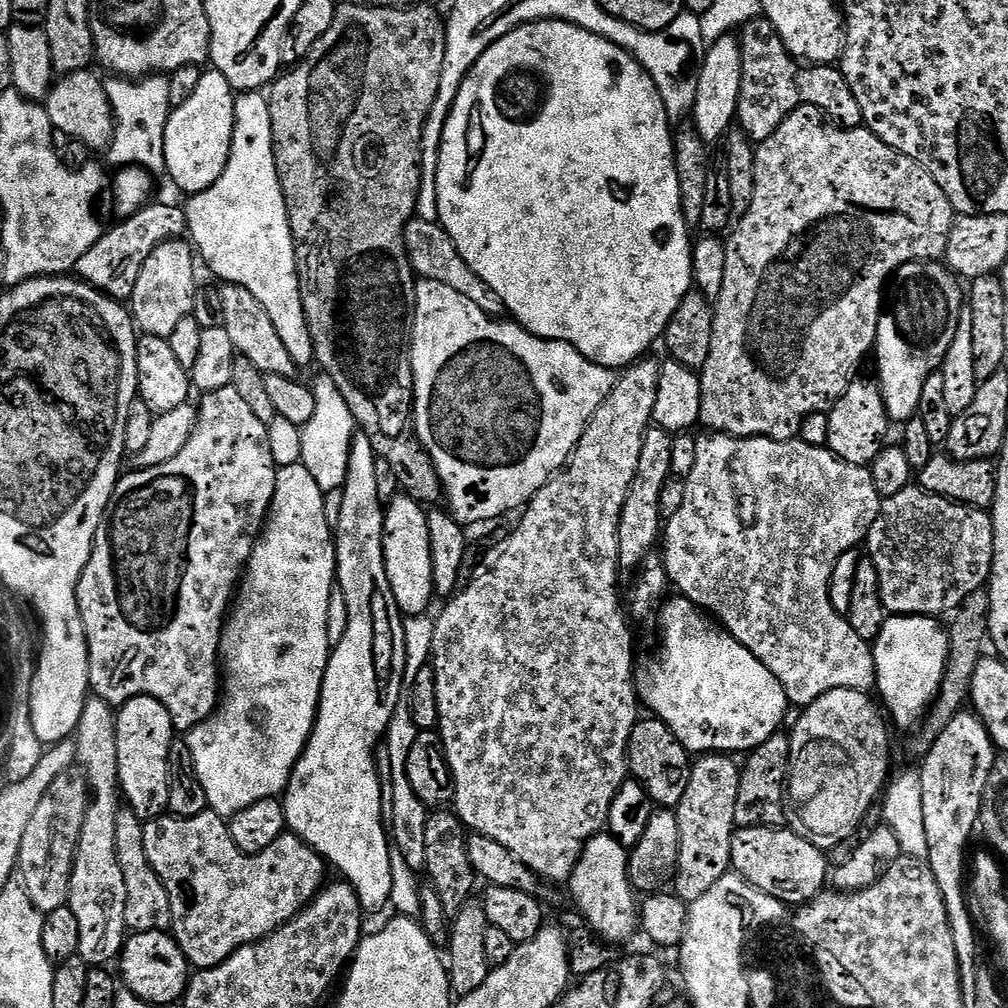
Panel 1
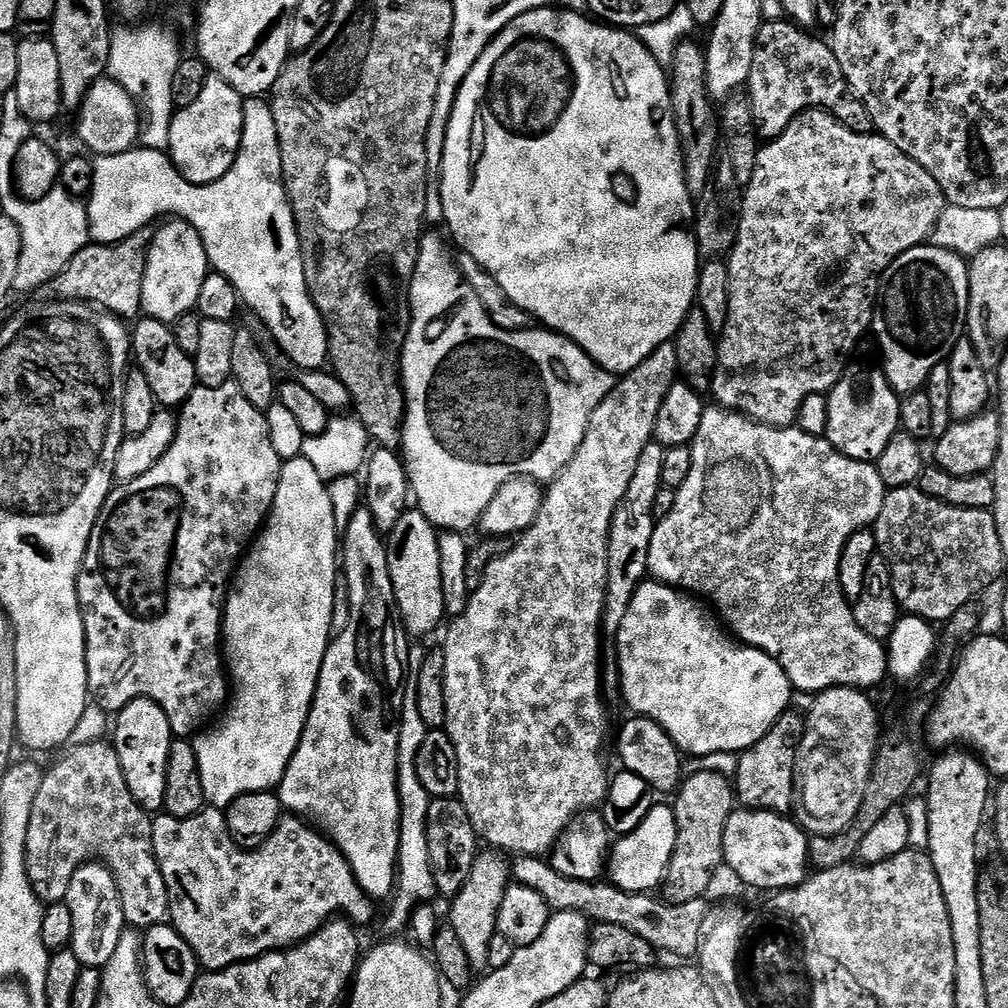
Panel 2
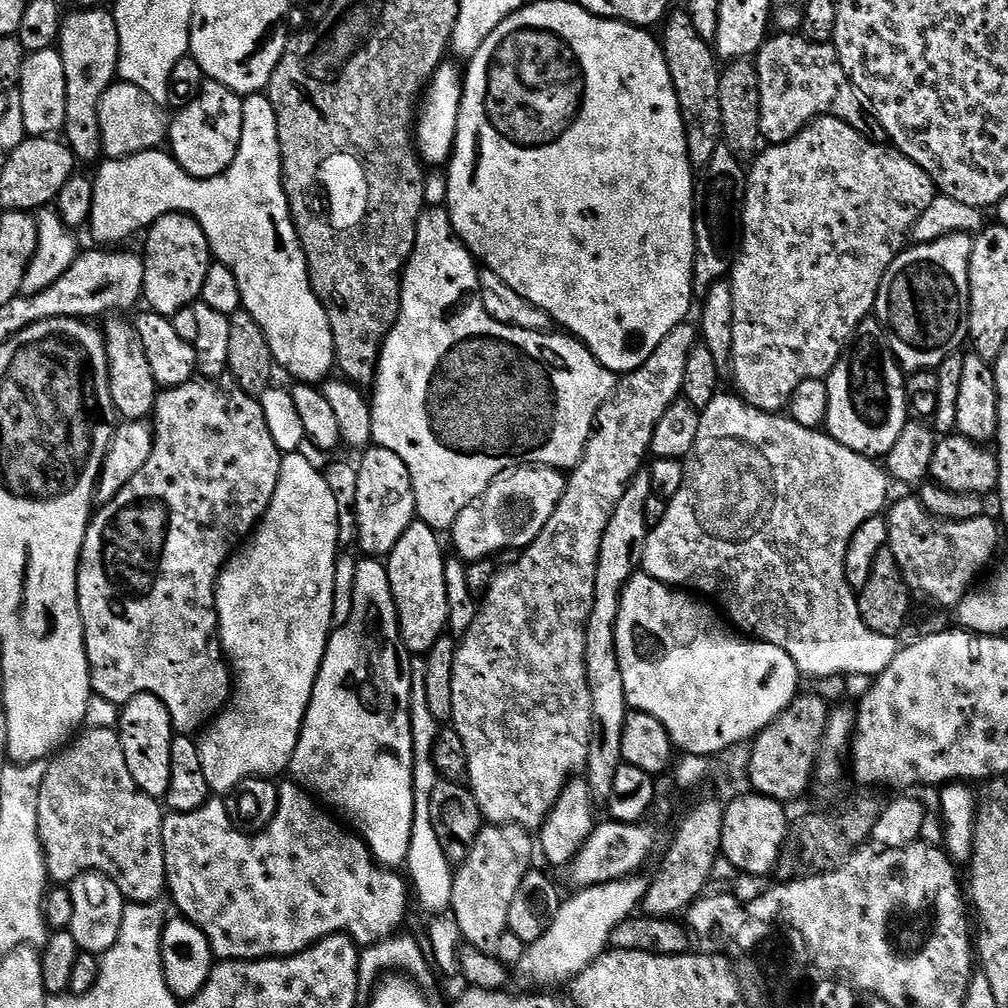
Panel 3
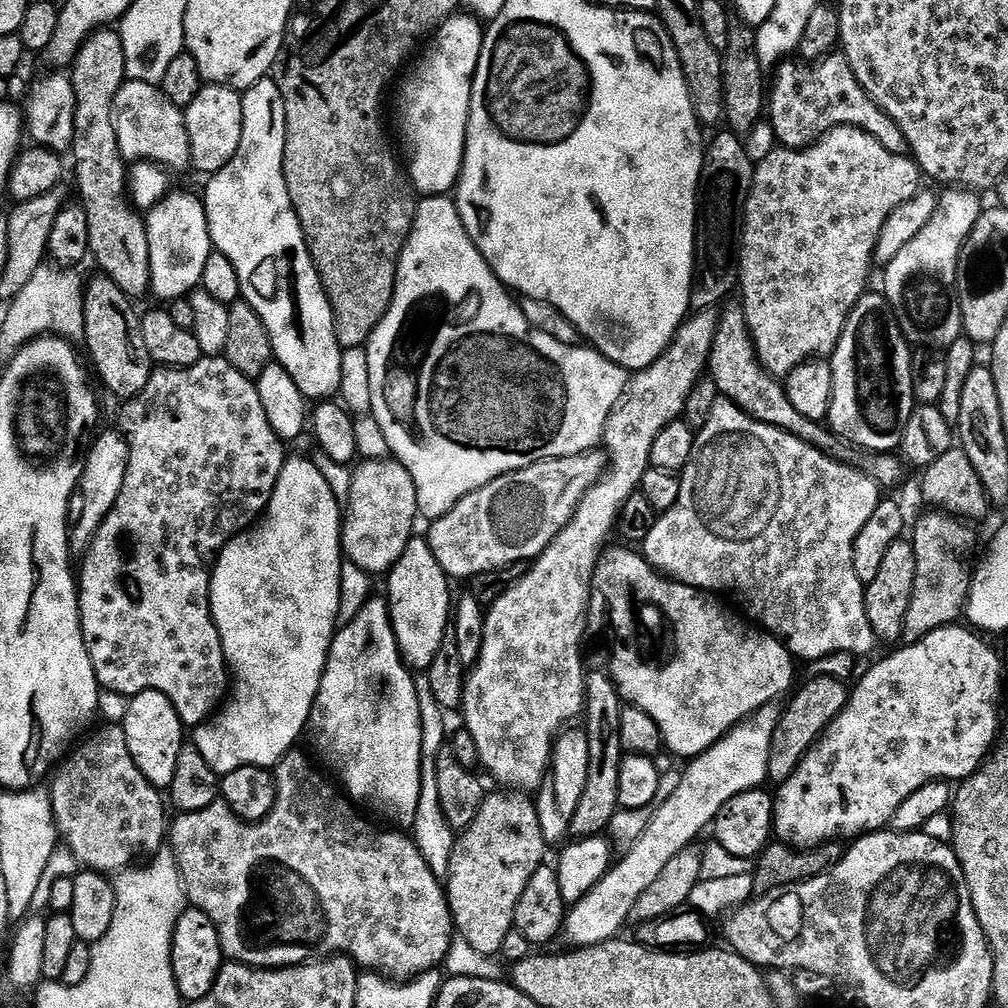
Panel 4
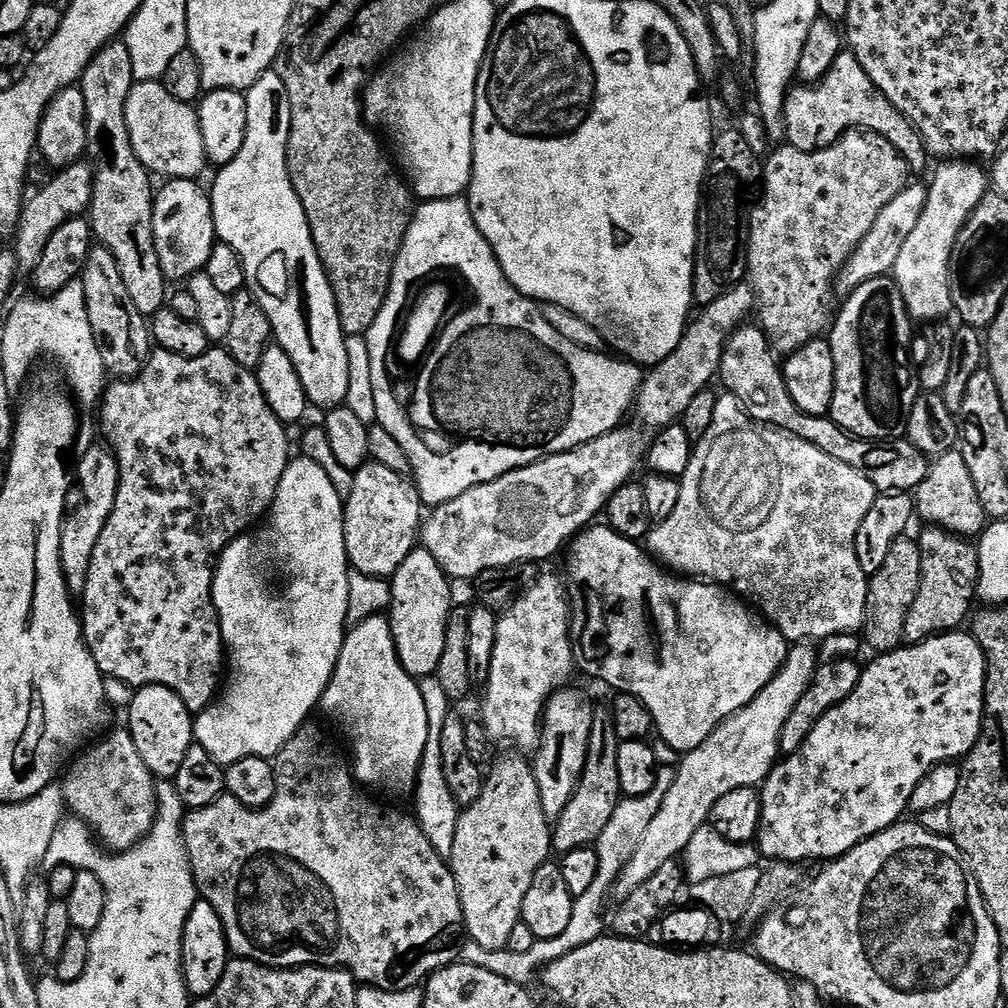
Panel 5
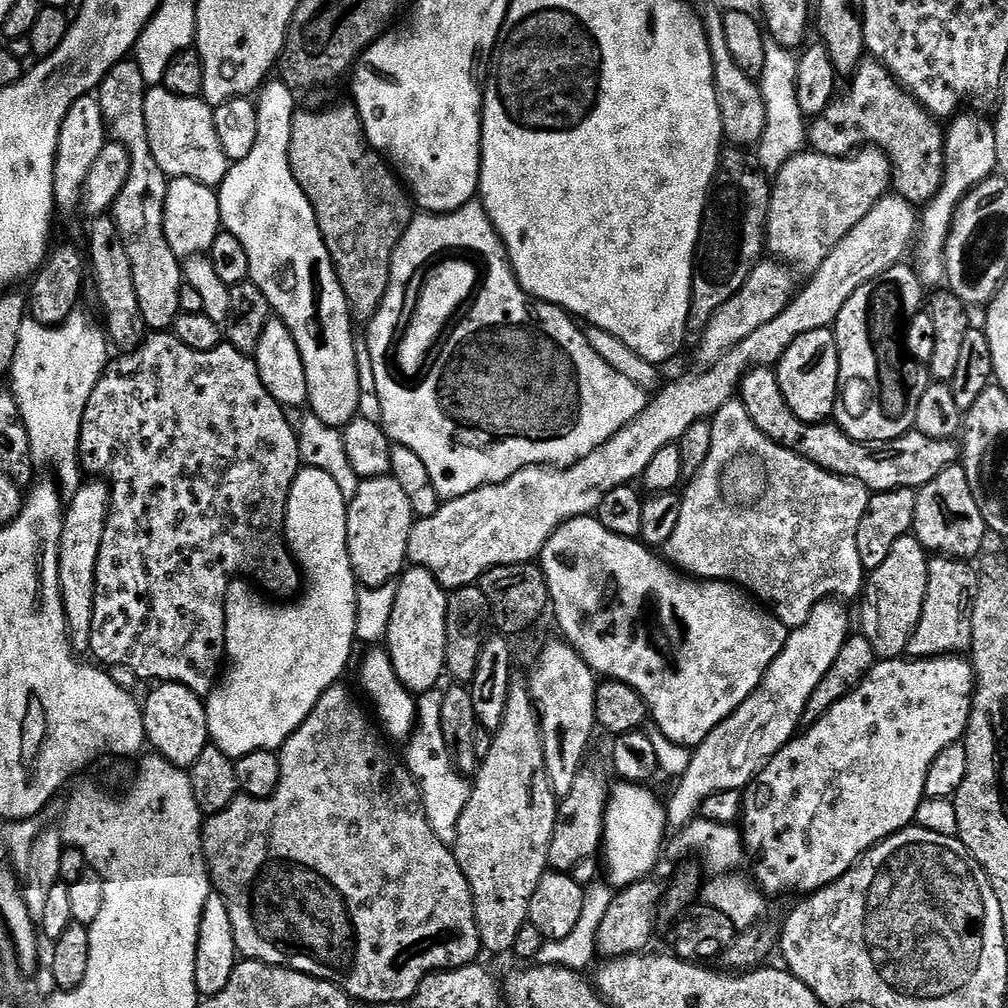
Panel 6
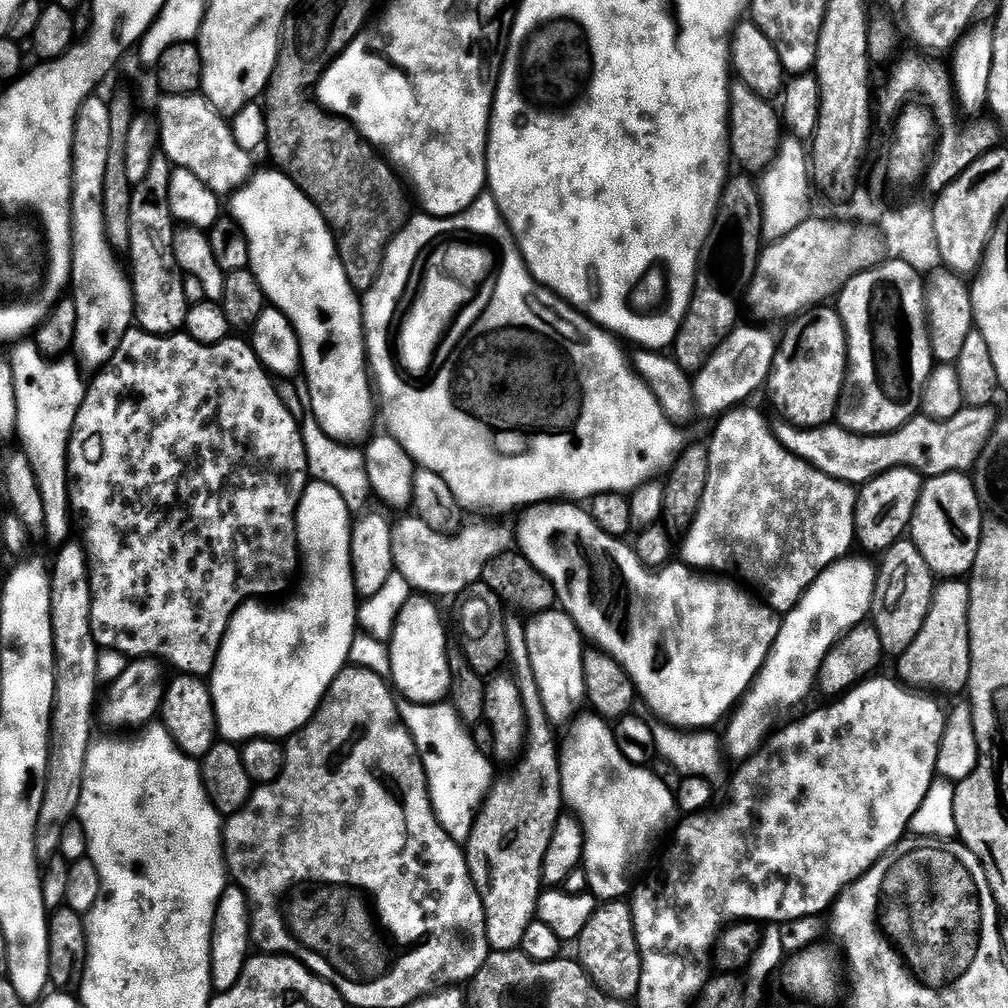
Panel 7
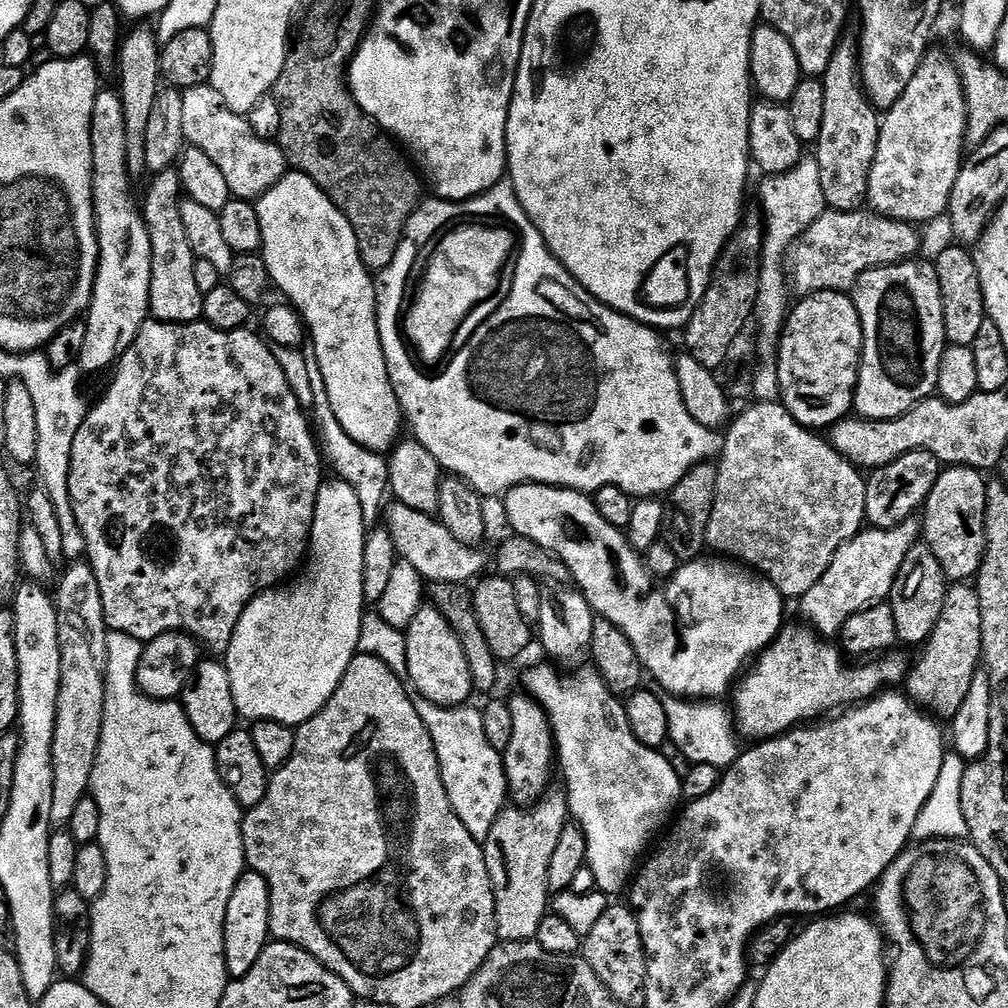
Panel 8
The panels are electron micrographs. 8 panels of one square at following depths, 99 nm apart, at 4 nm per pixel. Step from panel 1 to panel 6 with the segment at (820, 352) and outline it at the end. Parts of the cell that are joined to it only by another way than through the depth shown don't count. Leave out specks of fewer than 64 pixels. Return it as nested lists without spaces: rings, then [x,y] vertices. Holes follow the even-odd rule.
[[[871,146],[861,147],[859,150],[853,151],[851,154],[845,154],[840,157],[828,157],[813,150],[805,150],[799,152],[794,158],[790,158],[782,166],[782,170],[775,173],[774,179],[771,181],[772,197],[770,198],[770,206],[768,207],[768,227],[766,229],[766,248],[769,253],[777,261],[783,262],[785,265],[793,266],[797,264],[805,274],[811,274],[818,271],[822,266],[822,262],[826,262],[826,258],[830,254],[830,250],[834,246],[838,246],[838,242],[842,242],[842,238],[846,238],[846,234],[850,232],[870,212],[879,200],[883,200],[890,188],[890,177],[892,167],[888,165],[888,160],[884,153],[878,148]]]

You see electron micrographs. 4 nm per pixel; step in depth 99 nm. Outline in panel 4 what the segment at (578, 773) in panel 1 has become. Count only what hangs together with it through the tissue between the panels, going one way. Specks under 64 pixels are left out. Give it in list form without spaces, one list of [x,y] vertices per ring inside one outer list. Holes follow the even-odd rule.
[[[700,310],[695,314],[689,315],[681,324],[680,329],[676,331],[676,337],[673,338],[668,349],[658,357],[654,363],[648,368],[639,369],[629,379],[626,390],[622,394],[622,398],[614,406],[614,410],[610,414],[610,418],[604,427],[604,439],[602,448],[608,451],[608,468],[597,479],[596,483],[589,488],[588,493],[582,498],[580,504],[573,513],[568,524],[554,538],[546,550],[531,561],[532,568],[523,573],[516,583],[511,584],[494,603],[487,605],[486,615],[484,618],[484,631],[480,633],[480,650],[476,657],[474,667],[467,673],[464,681],[464,697],[460,703],[459,711],[464,712],[464,724],[466,727],[466,735],[472,740],[475,759],[480,760],[480,764],[501,784],[501,789],[515,790],[520,794],[532,794],[539,789],[543,784],[545,776],[550,771],[552,763],[552,749],[558,737],[565,731],[566,726],[575,716],[579,717],[584,711],[584,677],[586,675],[586,667],[584,668],[584,660],[580,657],[580,647],[584,644],[584,619],[588,616],[588,599],[592,596],[592,575],[596,572],[596,563],[600,560],[600,551],[604,548],[604,543],[608,540],[608,535],[617,527],[618,521],[621,519],[621,512],[624,510],[624,504],[632,495],[638,492],[643,482],[643,475],[646,474],[650,467],[650,446],[654,446],[654,438],[658,438],[658,434],[662,434],[662,430],[666,426],[670,426],[670,422],[681,419],[684,415],[684,407],[686,406],[686,398],[690,398],[690,390],[694,390],[694,386],[699,382],[701,376],[705,375],[708,366],[708,355],[712,349],[714,342],[714,334],[716,333],[717,313],[712,310]]]

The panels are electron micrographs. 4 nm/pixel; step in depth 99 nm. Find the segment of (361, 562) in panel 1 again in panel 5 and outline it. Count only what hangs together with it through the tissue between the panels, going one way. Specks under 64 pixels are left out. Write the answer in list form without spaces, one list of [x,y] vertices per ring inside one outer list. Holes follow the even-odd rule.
[[[387,615],[366,618],[366,622],[355,625],[345,635],[334,674],[320,699],[319,707],[322,712],[324,708],[325,714],[344,731],[352,747],[350,767],[361,785],[369,789],[385,788],[388,792],[411,793],[415,789],[423,751],[426,750],[427,735],[430,734],[430,722],[427,720],[419,683],[400,665],[392,637],[392,625]]]

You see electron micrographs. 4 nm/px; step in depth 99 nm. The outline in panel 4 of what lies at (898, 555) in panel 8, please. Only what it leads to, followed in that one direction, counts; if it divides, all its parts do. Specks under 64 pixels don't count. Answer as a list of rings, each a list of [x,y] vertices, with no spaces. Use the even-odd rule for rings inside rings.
[[[776,706],[760,708],[759,711],[753,712],[747,720],[742,720],[735,728],[731,728],[714,746],[710,746],[695,757],[689,763],[692,765],[688,769],[683,769],[677,789],[653,815],[653,820],[646,826],[645,832],[641,834],[630,850],[624,852],[625,856],[620,861],[617,859],[611,865],[605,876],[584,897],[571,905],[566,916],[566,932],[568,930],[568,936],[574,942],[573,945],[587,946],[613,939],[619,933],[616,931],[624,923],[629,923],[634,910],[634,902],[638,902],[638,898],[642,898],[642,893],[658,879],[658,874],[662,874],[666,862],[670,862],[670,858],[674,858],[674,854],[678,854],[683,848],[689,847],[695,841],[692,839],[707,824],[709,827],[715,821],[719,812],[732,798],[743,792],[759,789],[765,783],[768,775],[770,742],[780,721],[780,714],[781,709]]]

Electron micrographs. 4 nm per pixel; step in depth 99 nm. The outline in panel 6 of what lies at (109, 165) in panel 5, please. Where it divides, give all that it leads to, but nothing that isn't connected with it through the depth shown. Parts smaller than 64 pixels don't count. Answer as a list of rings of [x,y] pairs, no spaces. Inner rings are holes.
[[[135,58],[119,60],[106,74],[98,89],[100,113],[111,139],[128,152],[128,177],[110,209],[116,222],[126,254],[130,258],[130,270],[134,274],[134,290],[138,294],[138,306],[142,310],[145,325],[152,330],[168,330],[181,315],[179,288],[182,283],[182,260],[176,256],[166,240],[163,230],[163,206],[169,177],[154,162],[150,142],[146,134],[144,93],[146,85],[142,70]]]

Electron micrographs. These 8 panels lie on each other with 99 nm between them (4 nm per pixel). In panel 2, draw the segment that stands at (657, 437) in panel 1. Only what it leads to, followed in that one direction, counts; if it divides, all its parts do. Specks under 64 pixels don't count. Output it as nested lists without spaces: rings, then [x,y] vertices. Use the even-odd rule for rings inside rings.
[[[655,442],[648,444],[646,450],[642,450],[642,455],[638,457],[638,467],[634,469],[634,478],[630,478],[630,486],[618,502],[618,510],[608,531],[606,602],[602,614],[602,632],[608,638],[614,638],[618,634],[620,624],[630,611],[630,602],[634,602],[638,586],[644,583],[649,575],[650,542],[654,538],[654,530],[658,523],[654,516],[654,506],[663,482],[664,452],[665,448]]]

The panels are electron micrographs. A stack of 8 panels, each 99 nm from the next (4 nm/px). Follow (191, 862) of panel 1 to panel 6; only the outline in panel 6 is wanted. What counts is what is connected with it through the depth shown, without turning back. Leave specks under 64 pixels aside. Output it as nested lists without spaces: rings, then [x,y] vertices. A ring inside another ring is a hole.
[[[337,682],[331,684],[322,694],[322,698],[318,698],[318,702],[314,706],[314,710],[310,710],[310,714],[302,722],[302,726],[298,726],[298,730],[294,730],[294,734],[290,734],[290,738],[286,738],[286,742],[278,749],[278,757],[280,760],[280,781],[277,784],[276,792],[267,799],[260,799],[245,794],[241,794],[234,798],[234,802],[230,802],[230,806],[226,806],[218,814],[208,816],[204,822],[204,860],[208,864],[208,874],[212,878],[212,887],[226,902],[226,908],[230,910],[230,922],[234,925],[234,942],[236,943],[237,953],[246,960],[260,960],[264,964],[273,964],[275,968],[292,968],[295,972],[302,974],[310,974],[316,976],[319,980],[331,980],[341,990],[344,991],[353,1001],[365,1000],[368,1004],[400,1004],[411,1001],[412,996],[418,990],[418,986],[427,976],[434,972],[446,972],[450,968],[466,968],[477,963],[476,955],[481,955],[482,945],[480,942],[480,931],[478,930],[478,922],[476,921],[476,911],[474,910],[474,898],[470,890],[470,882],[466,882],[466,874],[462,874],[462,870],[456,861],[456,853],[449,845],[444,844],[437,834],[426,834],[426,810],[423,806],[423,794],[416,784],[414,787],[406,788],[406,784],[398,786],[396,790],[390,790],[390,786],[394,784],[394,778],[406,778],[412,776],[407,764],[401,757],[395,756],[388,749],[389,741],[386,739],[385,733],[378,727],[377,721],[371,715],[364,713],[365,705],[352,697],[352,692],[348,688],[343,688],[343,683]]]

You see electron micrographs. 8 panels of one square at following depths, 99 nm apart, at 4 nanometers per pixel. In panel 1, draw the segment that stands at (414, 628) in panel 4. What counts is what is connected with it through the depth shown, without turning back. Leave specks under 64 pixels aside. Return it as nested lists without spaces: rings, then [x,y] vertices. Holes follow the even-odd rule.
[[[397,494],[387,501],[384,513],[384,561],[386,578],[401,613],[405,617],[425,615],[434,601],[428,512],[407,494]]]

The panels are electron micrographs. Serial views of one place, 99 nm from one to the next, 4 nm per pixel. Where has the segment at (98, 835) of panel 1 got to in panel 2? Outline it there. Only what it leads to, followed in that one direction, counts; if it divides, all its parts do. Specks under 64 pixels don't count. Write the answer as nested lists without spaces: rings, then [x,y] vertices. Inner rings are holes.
[[[104,862],[83,864],[70,882],[66,902],[74,914],[74,934],[70,945],[74,954],[78,954],[83,967],[103,969],[110,962],[120,935],[126,930],[120,888],[108,865]]]

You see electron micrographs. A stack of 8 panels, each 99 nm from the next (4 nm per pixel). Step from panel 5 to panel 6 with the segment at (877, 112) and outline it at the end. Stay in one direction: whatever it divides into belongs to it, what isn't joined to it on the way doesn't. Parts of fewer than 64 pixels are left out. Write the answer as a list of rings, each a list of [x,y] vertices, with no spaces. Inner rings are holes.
[[[861,60],[849,80],[852,81],[842,98],[835,97],[823,113],[809,123],[809,147],[828,157],[843,156],[846,149],[855,149],[857,145],[878,148],[892,167],[891,191],[907,204],[927,204],[934,194],[938,194],[944,181],[945,129],[888,73],[879,60]]]

